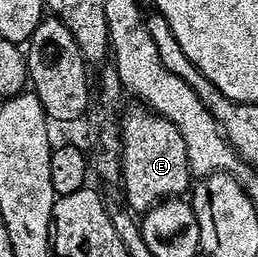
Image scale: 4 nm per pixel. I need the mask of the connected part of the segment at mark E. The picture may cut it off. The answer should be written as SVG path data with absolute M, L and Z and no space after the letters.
M143 106L135 107L129 112L127 109L122 116L120 178L124 196L128 199L127 207L133 213L143 214L163 200L183 197L190 188L190 173L186 142L179 130L156 112Z

